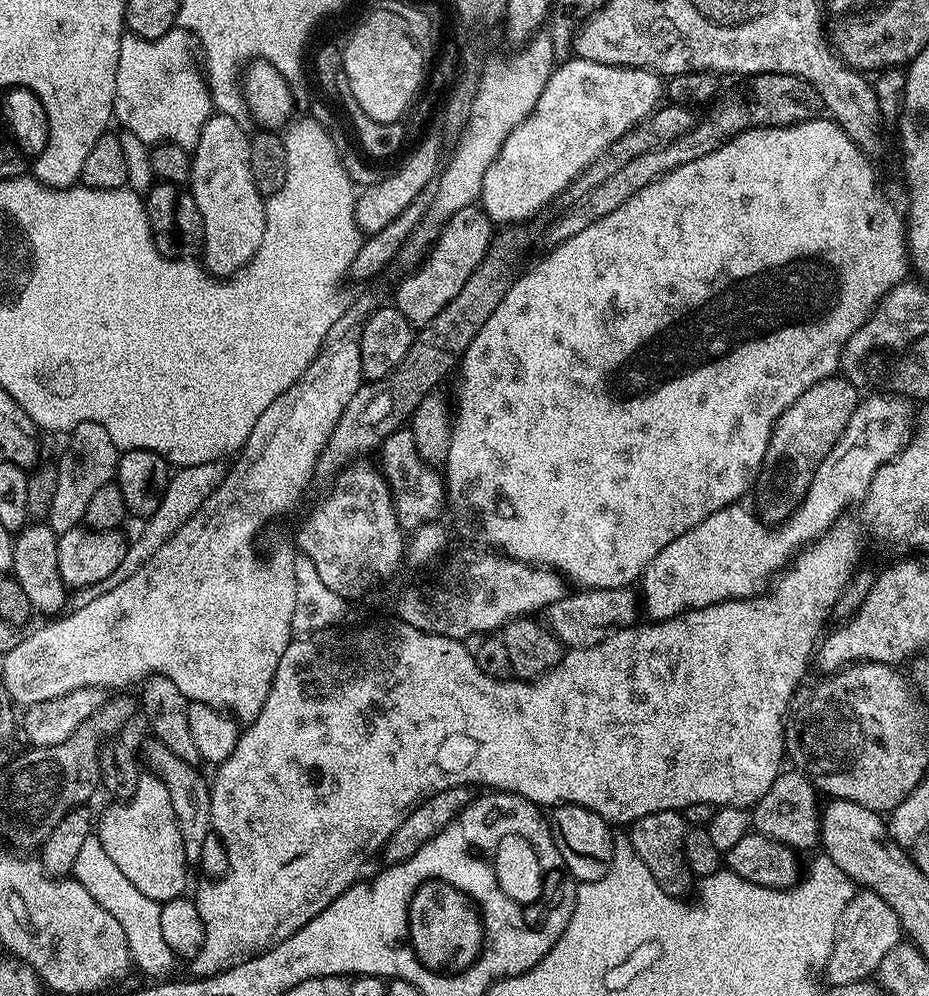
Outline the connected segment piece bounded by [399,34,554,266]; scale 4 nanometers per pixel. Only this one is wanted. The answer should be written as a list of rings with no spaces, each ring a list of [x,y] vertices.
[[[537,34],[523,45],[513,56],[505,60],[496,60],[485,67],[481,86],[474,98],[472,113],[465,126],[458,144],[460,149],[452,156],[452,161],[443,169],[436,186],[436,197],[427,219],[434,222],[423,222],[399,253],[399,259],[405,260],[408,266],[415,265],[425,255],[426,249],[436,239],[437,226],[448,220],[455,212],[463,208],[473,207],[479,201],[482,190],[482,178],[486,178],[486,170],[490,170],[490,162],[498,158],[506,138],[534,110],[538,98],[542,98],[542,90],[546,90],[546,82],[554,67],[552,39],[547,34]]]

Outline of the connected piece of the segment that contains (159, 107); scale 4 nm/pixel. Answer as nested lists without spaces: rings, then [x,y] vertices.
[[[177,26],[153,40],[131,34],[120,37],[112,111],[118,124],[120,120],[119,127],[138,134],[146,145],[170,143],[195,149],[202,126],[213,119],[214,109],[208,82],[194,55],[194,41],[183,28]]]

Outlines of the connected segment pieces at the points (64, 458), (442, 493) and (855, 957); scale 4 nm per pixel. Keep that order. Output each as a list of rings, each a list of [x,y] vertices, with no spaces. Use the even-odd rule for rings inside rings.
[[[84,421],[77,424],[71,429],[68,438],[68,449],[61,454],[56,464],[58,486],[54,490],[46,521],[57,534],[81,527],[90,497],[98,491],[98,486],[109,483],[115,477],[118,459],[114,438],[110,438],[110,434],[106,434],[106,430],[102,430],[98,422]]]
[[[405,426],[399,428],[397,432],[391,432],[391,434],[385,438],[383,444],[378,449],[378,455],[380,455],[380,461],[378,461],[378,467],[384,474],[385,480],[388,481],[388,486],[392,490],[392,500],[396,503],[396,517],[400,523],[401,528],[405,533],[411,534],[416,531],[417,528],[423,526],[423,524],[431,524],[441,519],[440,515],[445,515],[446,512],[446,480],[443,475],[440,476],[436,472],[431,472],[429,461],[421,460],[418,450],[416,449],[416,443],[412,437],[411,427]]]
[[[864,890],[852,897],[844,913],[848,932],[835,951],[835,961],[840,961],[841,977],[848,980],[865,980],[877,973],[886,954],[901,943],[904,935],[903,921],[894,909],[871,890]]]

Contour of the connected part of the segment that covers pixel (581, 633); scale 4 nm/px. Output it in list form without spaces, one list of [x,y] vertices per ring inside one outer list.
[[[631,587],[576,590],[573,596],[572,593],[566,594],[562,599],[547,605],[547,612],[547,627],[552,629],[565,649],[593,648],[602,643],[613,630],[627,628],[635,621],[632,619],[636,612],[638,616],[638,596]]]

